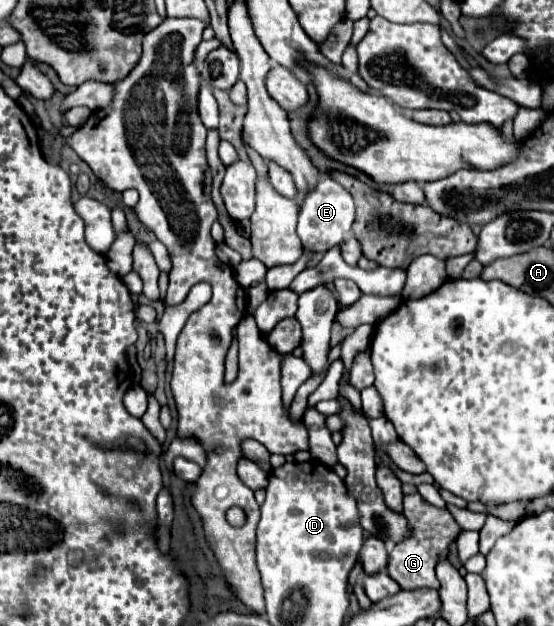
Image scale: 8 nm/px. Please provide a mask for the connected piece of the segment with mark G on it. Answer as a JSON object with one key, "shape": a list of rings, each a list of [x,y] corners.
{"shape":[[[418,494],[404,496],[404,514],[408,524],[414,528],[412,536],[402,544],[396,544],[390,552],[390,576],[404,588],[404,590],[418,590],[418,588],[440,588],[440,582],[434,574],[434,566],[438,560],[448,557],[449,543],[454,542],[462,531],[452,518],[448,510],[438,510],[424,502]]]}

